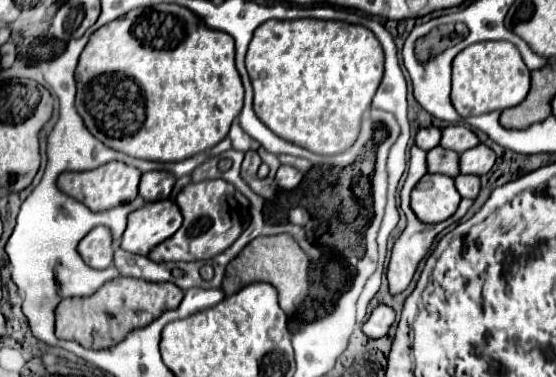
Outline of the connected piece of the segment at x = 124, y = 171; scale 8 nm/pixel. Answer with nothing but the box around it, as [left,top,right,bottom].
[58,161,142,211]

